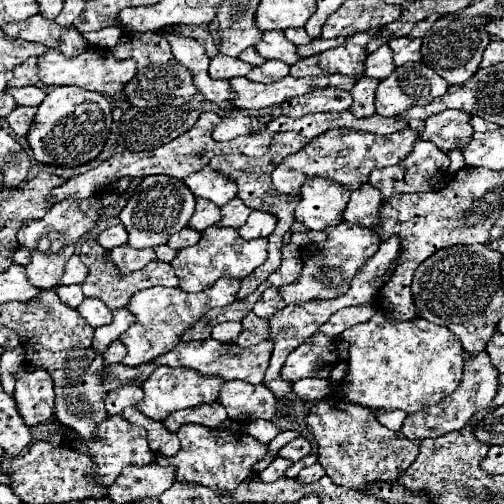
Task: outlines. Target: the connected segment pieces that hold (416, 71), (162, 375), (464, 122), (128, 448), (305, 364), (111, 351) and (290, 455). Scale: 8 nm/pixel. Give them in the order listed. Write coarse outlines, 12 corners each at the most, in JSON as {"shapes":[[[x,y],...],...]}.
{"shapes":[[[404,63],[376,89],[376,113],[398,113],[444,95],[424,63]],[[158,367],[138,409],[162,421],[214,403],[224,381]],[[456,109],[430,115],[420,139],[462,151],[474,133]],[[106,415],[96,439],[58,425],[70,449],[96,465],[96,483],[112,485],[128,465],[152,463],[144,427]],[[316,333],[288,355],[282,379],[326,379],[336,365],[334,341]],[[120,341],[112,343],[104,353],[104,363],[120,363],[126,347]],[[298,437],[278,451],[278,457],[298,461],[310,453],[310,443]]]}

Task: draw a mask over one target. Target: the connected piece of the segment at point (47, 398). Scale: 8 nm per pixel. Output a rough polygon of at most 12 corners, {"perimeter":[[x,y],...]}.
{"perimeter":[[46,369],[16,381],[14,401],[24,425],[54,417],[54,387]]}

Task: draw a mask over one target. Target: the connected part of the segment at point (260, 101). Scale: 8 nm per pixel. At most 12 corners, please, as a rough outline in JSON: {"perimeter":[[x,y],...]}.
{"perimeter":[[284,77],[276,83],[230,79],[234,105],[258,111],[314,89],[350,91],[356,77]]}

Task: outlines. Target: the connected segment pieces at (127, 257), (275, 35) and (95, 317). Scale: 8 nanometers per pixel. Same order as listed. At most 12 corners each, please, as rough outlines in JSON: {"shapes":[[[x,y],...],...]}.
{"shapes":[[[120,245],[110,259],[120,275],[144,269],[156,255],[152,249]],[[264,31],[254,47],[264,59],[296,63],[284,31]],[[84,299],[78,313],[96,329],[112,323],[100,299]]]}

